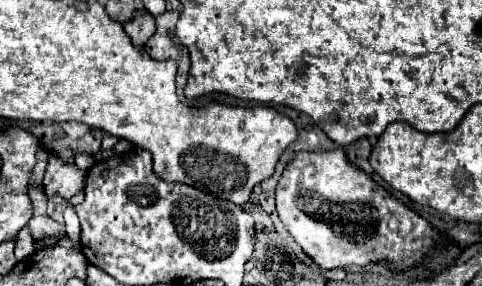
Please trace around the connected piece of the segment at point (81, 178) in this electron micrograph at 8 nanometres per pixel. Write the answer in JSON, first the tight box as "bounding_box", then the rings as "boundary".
{"bounding_box":[44,153,86,200],"boundary":[[[50,153],[46,175],[44,175],[44,191],[48,197],[59,192],[60,195],[70,200],[74,195],[82,193],[86,187],[86,171],[78,169],[74,163],[64,163],[60,157]]]}

